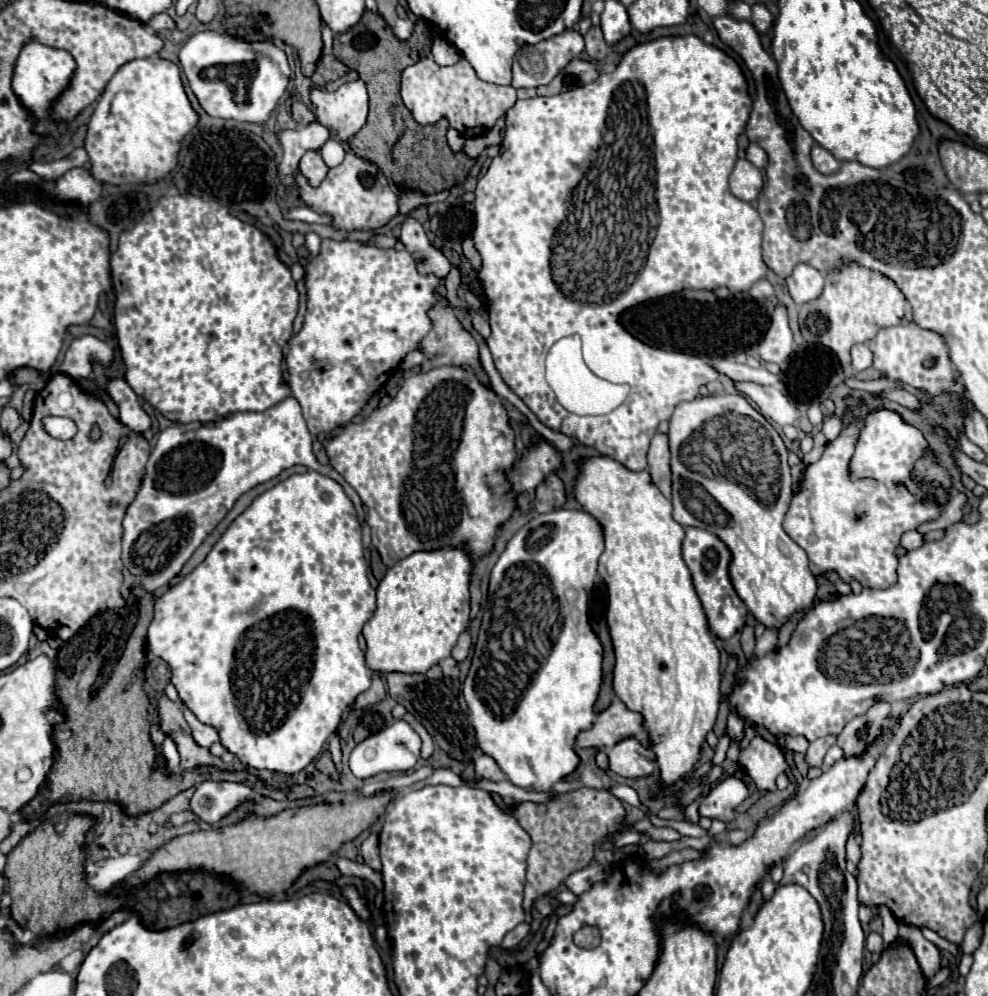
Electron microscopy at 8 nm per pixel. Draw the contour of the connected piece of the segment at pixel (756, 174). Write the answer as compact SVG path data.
M738 159L730 173L730 193L742 201L754 201L762 189L762 173L748 159Z

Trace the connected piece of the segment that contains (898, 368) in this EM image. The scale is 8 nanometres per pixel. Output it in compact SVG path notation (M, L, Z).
M910 321L908 325L880 329L876 333L876 337L872 341L868 341L866 345L874 353L872 367L876 371L880 371L884 377L902 381L902 383L922 389L922 391L928 391L934 397L938 397L942 393L952 393L952 395L964 397L966 389L960 383L960 377L954 373L952 359L948 357L948 345L944 345L944 337L940 337L940 333L920 329L914 321Z

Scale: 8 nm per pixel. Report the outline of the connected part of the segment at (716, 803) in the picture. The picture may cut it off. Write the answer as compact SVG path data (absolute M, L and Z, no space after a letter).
M728 777L716 783L708 797L700 803L700 817L710 817L710 819L720 819L724 823L732 823L736 819L736 807L748 797L748 787L744 785L742 779Z

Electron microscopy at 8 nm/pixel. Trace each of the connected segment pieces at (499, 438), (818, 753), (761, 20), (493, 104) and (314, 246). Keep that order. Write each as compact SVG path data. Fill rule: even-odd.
M444 365L444 367L436 367L412 377L406 377L402 387L398 389L396 397L380 409L374 409L372 415L364 421L364 423L350 423L346 425L336 437L330 439L330 443L326 445L326 455L330 465L346 479L346 483L360 495L364 507L368 509L366 515L366 523L372 529L372 545L378 549L382 563L386 567L392 567L396 561L408 557L414 551L430 551L430 549L438 549L438 547L450 547L450 545L466 545L468 551L478 559L490 553L492 545L494 545L494 537L498 533L498 527L510 517L512 509L514 509L514 493L510 493L510 483L504 477L504 469L508 469L514 461L516 461L516 451L514 451L514 431L510 427L508 421L508 413L500 401L500 397L486 385L480 383L480 379L472 373L466 371L462 367L452 367L452 365Z
M828 735L828 737L822 737L822 739L816 739L810 743L804 759L808 763L808 767L822 767L824 763L824 755L826 751L836 743L836 737L834 735Z
M752 5L752 25L760 31L760 33L766 33L770 27L772 27L772 15L770 11L764 7L764 5Z
M428 55L416 65L410 65L402 73L402 101L420 125L432 125L440 117L450 121L462 137L478 137L494 127L504 113L516 103L516 89L512 85L492 85L478 79L476 71L466 59L460 59L452 67L440 67Z
M314 232L305 235L305 246L312 257L316 257L320 251L321 238Z

